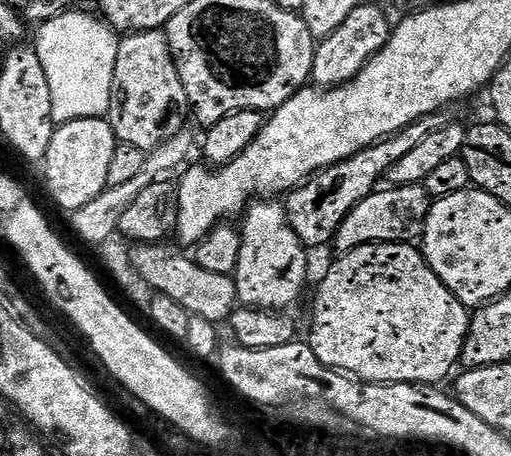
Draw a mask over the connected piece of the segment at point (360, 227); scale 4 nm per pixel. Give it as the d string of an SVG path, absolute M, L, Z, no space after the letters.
M393 185L380 187L361 199L341 223L333 242L336 254L342 255L362 245L398 245L415 243L422 238L423 228L431 210L433 198L422 185Z

